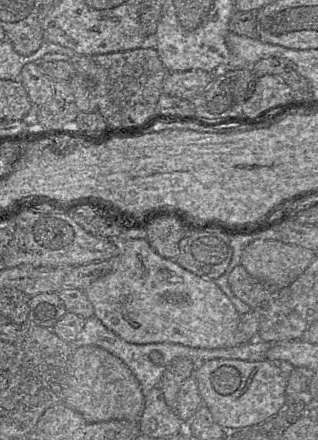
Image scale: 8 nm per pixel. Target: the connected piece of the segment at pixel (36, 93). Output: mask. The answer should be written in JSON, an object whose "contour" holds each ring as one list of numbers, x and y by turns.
{"contour":[[36,62,23,66,19,80,33,105,40,106,54,98,54,80,44,75]]}

